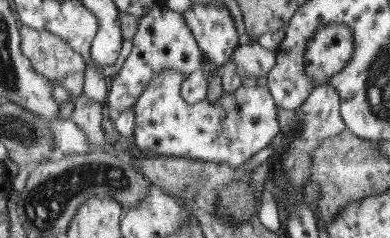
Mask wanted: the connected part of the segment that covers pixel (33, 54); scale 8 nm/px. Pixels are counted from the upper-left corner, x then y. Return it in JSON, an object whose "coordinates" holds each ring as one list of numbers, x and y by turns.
{"coordinates":[[23,25,22,53,28,57,37,72,56,84,71,72,84,72,88,61,68,45,63,38,49,32]]}

